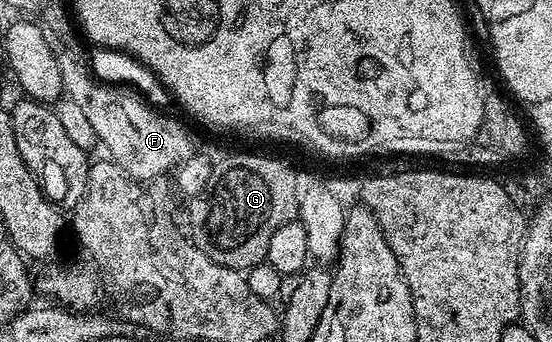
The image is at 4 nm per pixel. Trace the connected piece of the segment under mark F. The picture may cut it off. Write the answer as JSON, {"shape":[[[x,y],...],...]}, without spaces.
{"shape":[[[49,38],[55,60],[59,64],[62,91],[79,104],[80,110],[91,120],[100,145],[105,146],[110,159],[129,176],[140,182],[148,182],[167,172],[172,173],[193,153],[191,140],[184,128],[165,112],[154,108],[144,97],[122,88],[106,85],[94,77],[90,63],[77,51],[76,45],[68,46],[63,40]]]}

